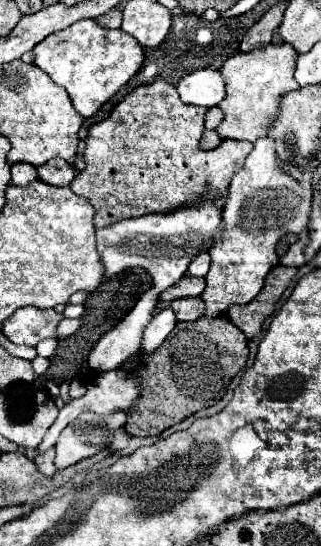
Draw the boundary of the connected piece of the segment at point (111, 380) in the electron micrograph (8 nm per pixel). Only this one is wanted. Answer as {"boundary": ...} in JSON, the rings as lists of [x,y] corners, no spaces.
{"boundary":[[[105,371],[101,373],[89,387],[87,387],[87,393],[79,399],[71,399],[61,411],[59,411],[59,417],[55,419],[55,423],[49,427],[49,431],[45,433],[43,437],[43,443],[37,447],[37,451],[47,451],[49,447],[55,447],[61,431],[73,421],[77,419],[77,415],[81,411],[95,411],[99,415],[107,415],[107,413],[113,413],[113,411],[127,411],[129,407],[133,407],[133,401],[137,401],[139,397],[139,381],[131,375],[131,373],[123,373],[123,371]]]}

